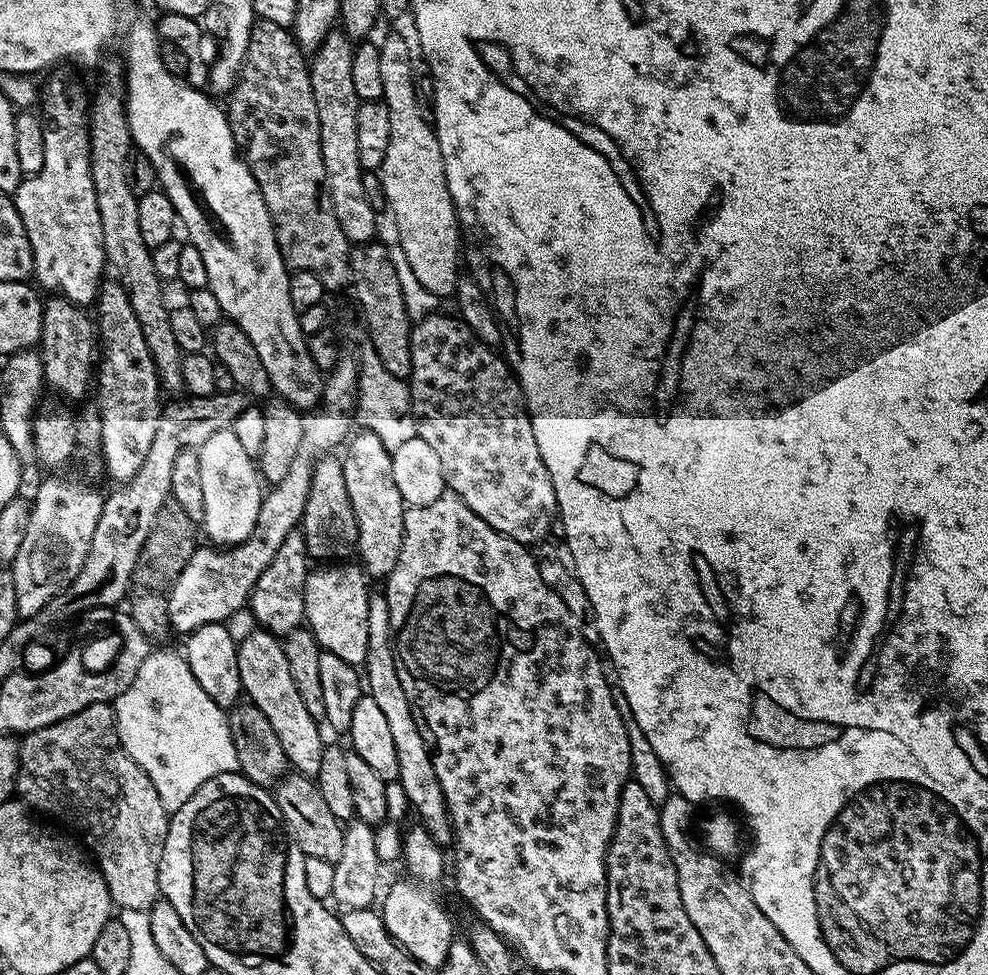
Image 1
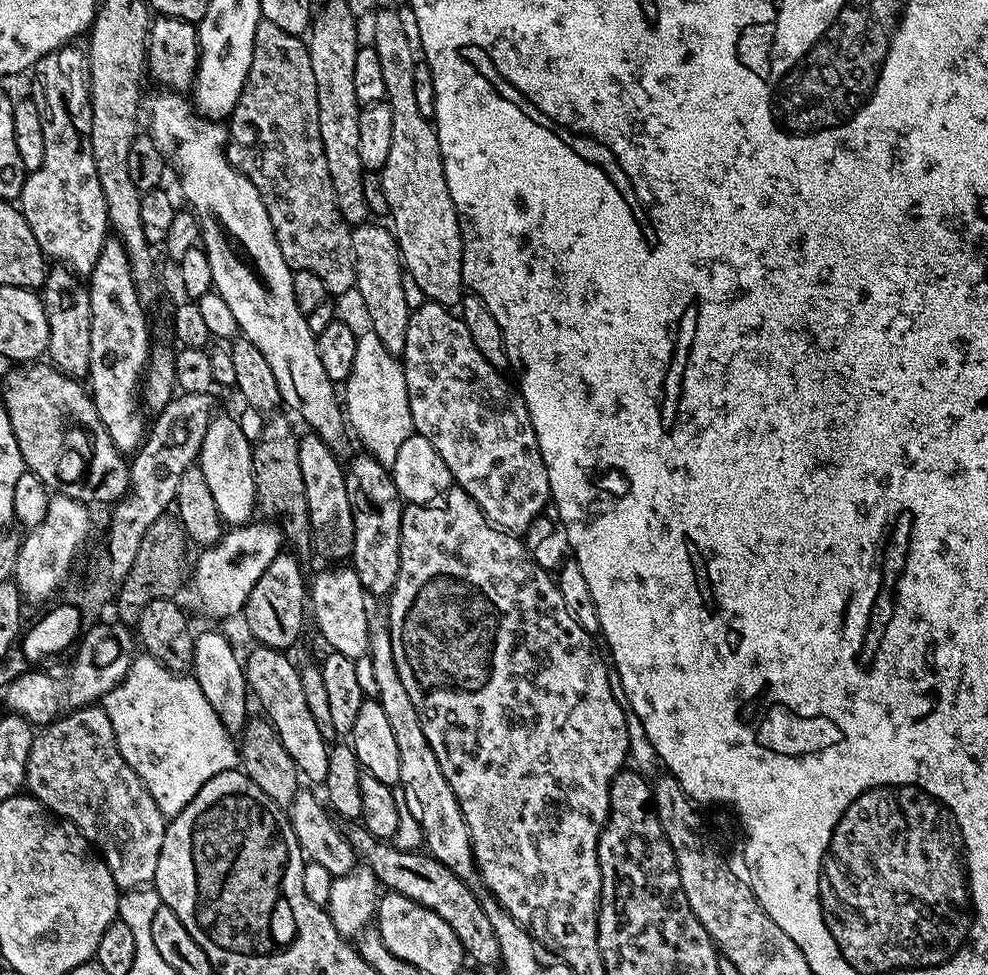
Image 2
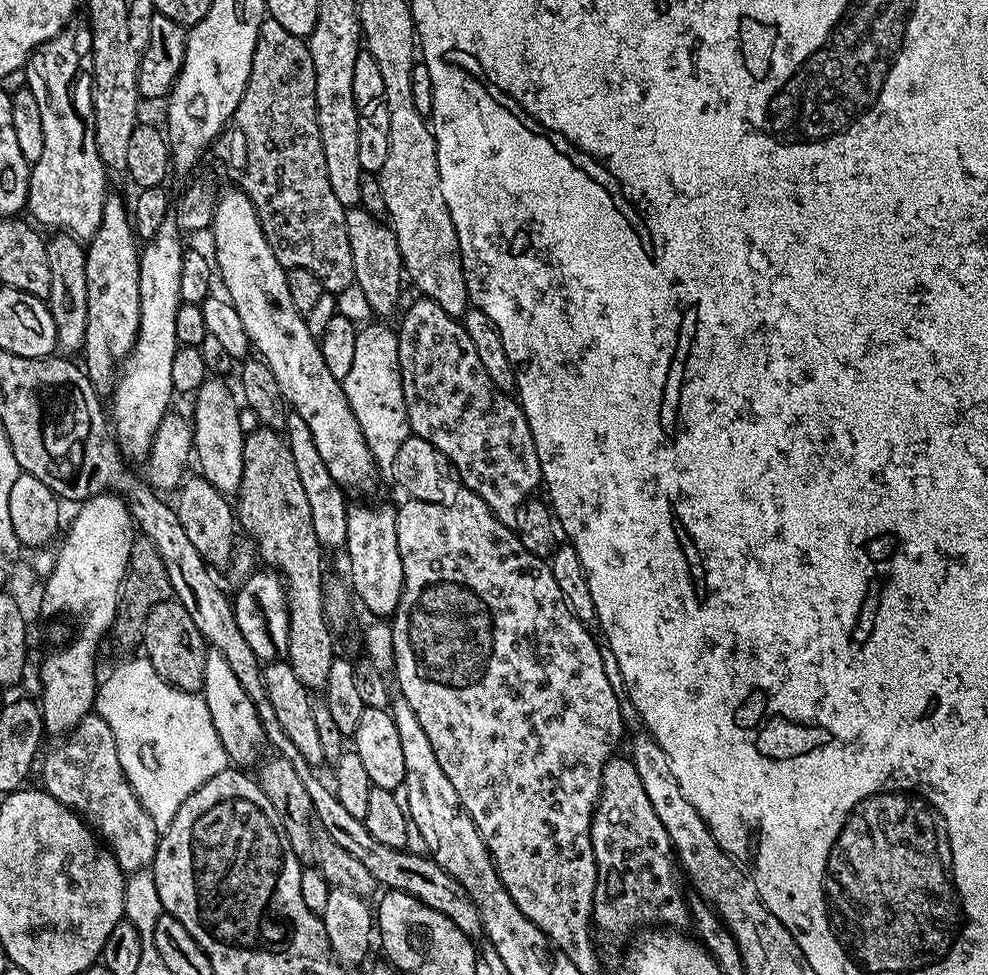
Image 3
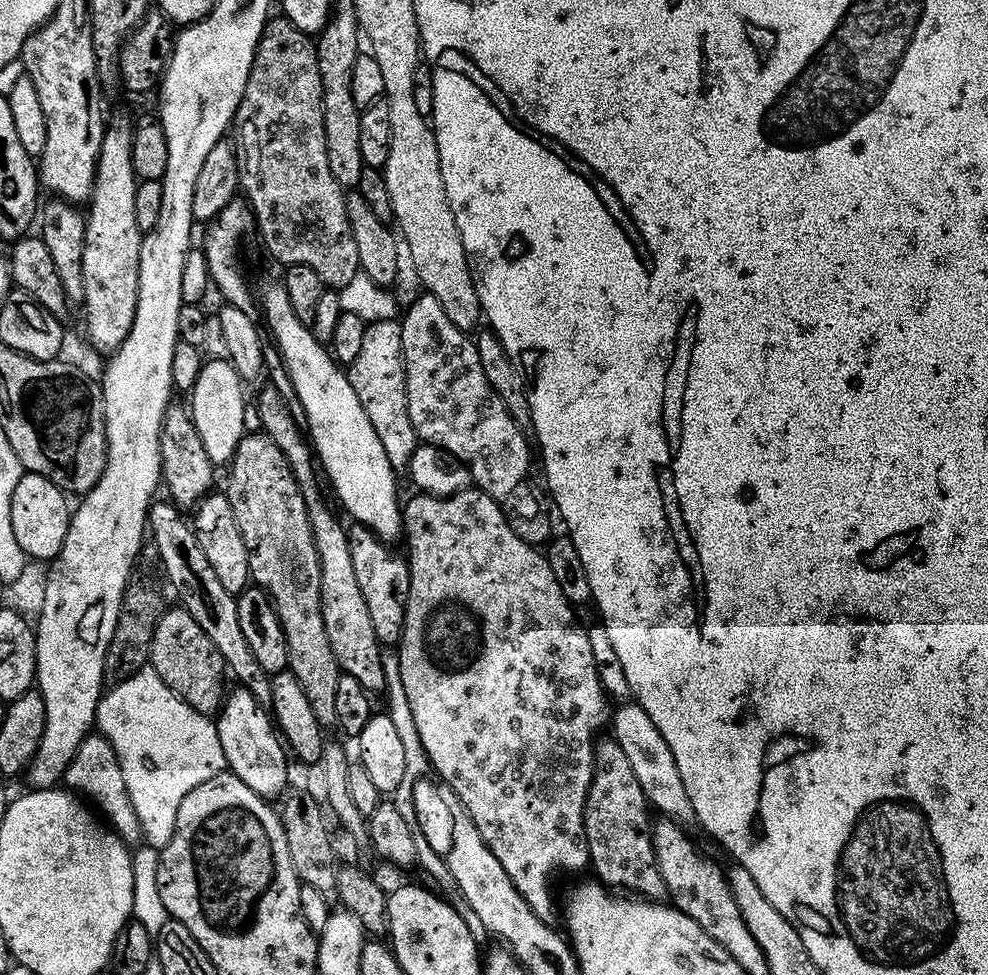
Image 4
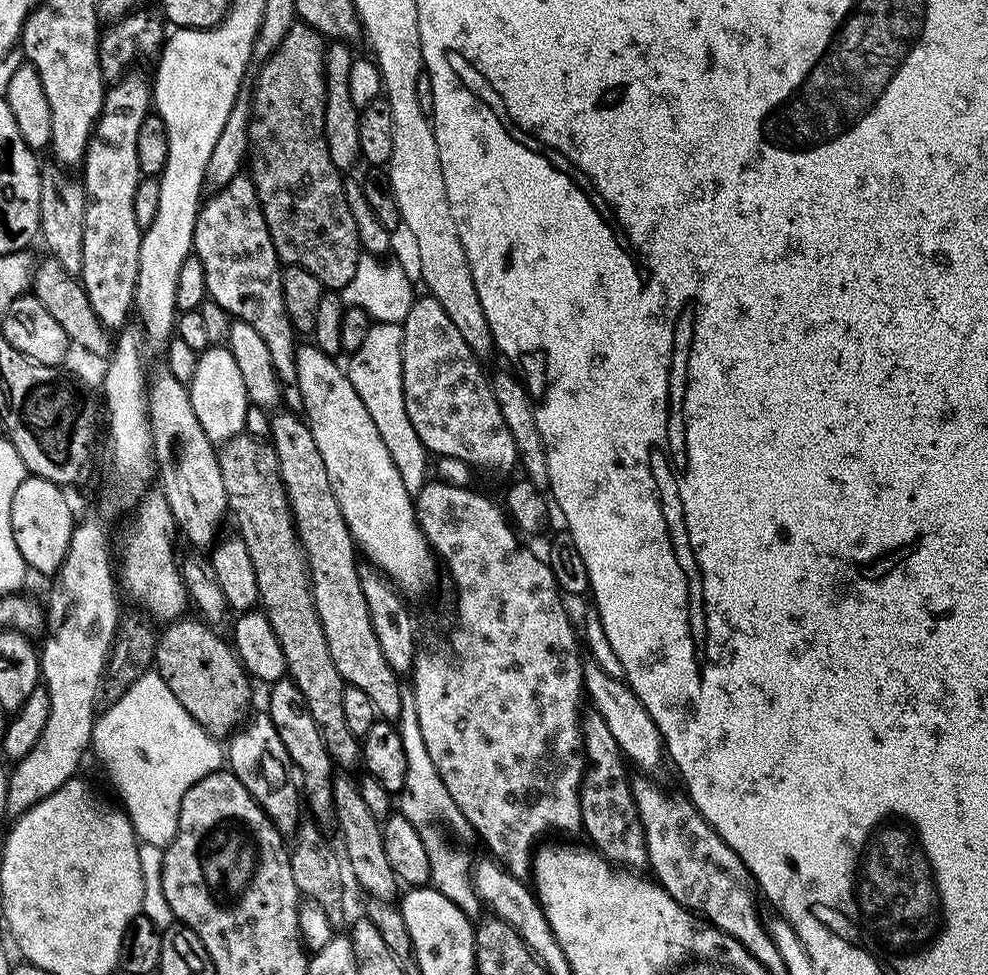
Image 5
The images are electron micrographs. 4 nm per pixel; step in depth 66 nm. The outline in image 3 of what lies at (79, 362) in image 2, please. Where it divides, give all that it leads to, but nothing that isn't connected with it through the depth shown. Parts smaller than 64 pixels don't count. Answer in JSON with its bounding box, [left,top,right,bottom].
[46,234,88,354]

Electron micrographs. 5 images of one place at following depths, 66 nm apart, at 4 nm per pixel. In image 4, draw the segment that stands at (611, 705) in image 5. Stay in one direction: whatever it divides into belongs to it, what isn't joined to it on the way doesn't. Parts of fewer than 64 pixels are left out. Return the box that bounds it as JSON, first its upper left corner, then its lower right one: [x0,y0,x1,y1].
[611,702,694,819]

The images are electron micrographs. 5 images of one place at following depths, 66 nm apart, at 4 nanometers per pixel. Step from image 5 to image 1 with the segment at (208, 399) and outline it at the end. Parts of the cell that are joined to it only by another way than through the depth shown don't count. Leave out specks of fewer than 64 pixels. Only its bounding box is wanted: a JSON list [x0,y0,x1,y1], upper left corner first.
[198,427,262,546]

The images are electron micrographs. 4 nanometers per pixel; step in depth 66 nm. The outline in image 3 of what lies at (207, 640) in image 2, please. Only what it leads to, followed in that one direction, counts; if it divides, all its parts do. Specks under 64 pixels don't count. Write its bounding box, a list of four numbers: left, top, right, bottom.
[202,650,266,770]

